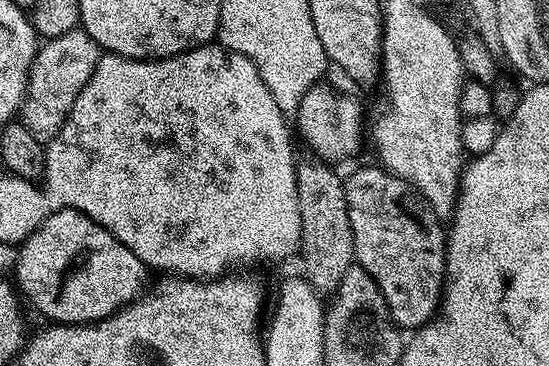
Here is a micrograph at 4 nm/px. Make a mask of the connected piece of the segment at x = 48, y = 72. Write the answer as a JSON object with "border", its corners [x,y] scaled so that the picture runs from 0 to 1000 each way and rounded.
{"border":[[[148,71],[129,79],[118,96],[86,107],[67,134],[36,298],[36,331],[66,383],[84,393],[111,355],[135,273],[162,224],[184,145],[180,120]]]}

